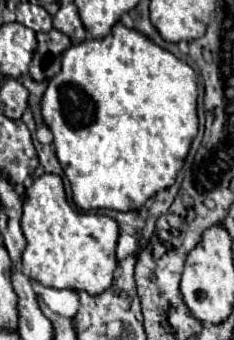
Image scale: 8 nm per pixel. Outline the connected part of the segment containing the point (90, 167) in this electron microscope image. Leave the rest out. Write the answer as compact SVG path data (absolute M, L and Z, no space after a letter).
M115 24L113 32L107 36L107 40L85 40L81 44L73 44L69 50L63 52L61 72L49 80L49 86L47 86L47 90L43 94L43 100L41 100L41 114L43 114L45 124L53 132L55 154L57 154L61 166L63 166L63 172L65 172L67 180L71 182L71 192L73 192L75 206L81 208L81 210L99 210L99 208L111 208L111 210L121 210L121 212L137 210L151 196L155 196L159 190L165 190L175 182L177 172L181 170L181 166L185 162L185 156L187 156L187 152L191 148L191 142L193 142L193 138L197 134L199 122L197 122L195 72L193 72L193 68L189 64L185 64L183 60L173 56L169 50L161 50L157 44L147 40L137 30L125 28L123 24Z

